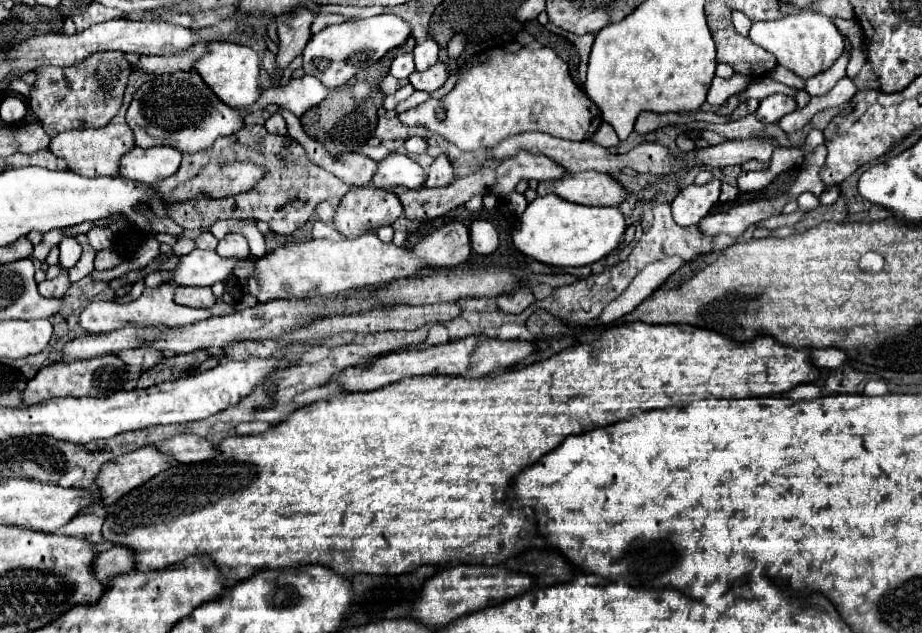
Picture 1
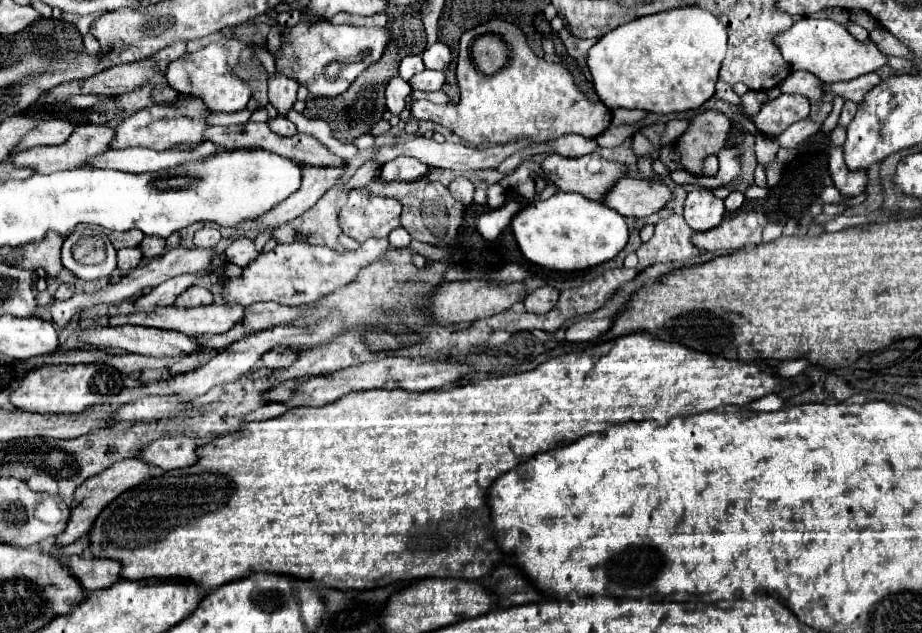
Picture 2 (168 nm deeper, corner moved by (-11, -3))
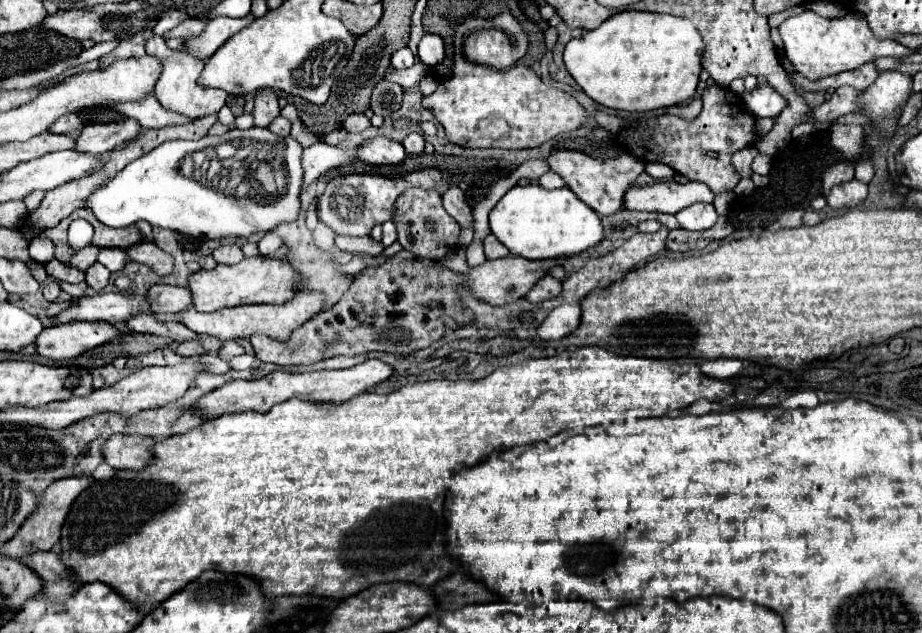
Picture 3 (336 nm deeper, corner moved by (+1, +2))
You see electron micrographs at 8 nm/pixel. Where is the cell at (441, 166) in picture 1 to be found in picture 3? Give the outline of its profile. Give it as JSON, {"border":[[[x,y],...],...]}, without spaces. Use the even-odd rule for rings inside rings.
{"border":[[[450,185],[444,195],[444,209],[460,223],[460,227],[470,227],[472,225],[472,209],[464,201],[464,193],[460,191],[458,185]]]}

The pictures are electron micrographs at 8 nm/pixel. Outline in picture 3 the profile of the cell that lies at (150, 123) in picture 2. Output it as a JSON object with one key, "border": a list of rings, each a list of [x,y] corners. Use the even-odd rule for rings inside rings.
{"border":[[[122,119],[116,123],[90,123],[82,129],[76,141],[76,151],[106,153],[116,147],[124,147],[128,141],[140,135],[142,127],[136,119]]]}

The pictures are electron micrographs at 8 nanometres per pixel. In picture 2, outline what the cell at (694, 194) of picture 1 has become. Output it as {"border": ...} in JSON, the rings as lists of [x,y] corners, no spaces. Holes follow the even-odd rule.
{"border":[[[694,188],[684,204],[684,220],[694,232],[716,228],[724,220],[724,202],[712,196],[708,188]]]}

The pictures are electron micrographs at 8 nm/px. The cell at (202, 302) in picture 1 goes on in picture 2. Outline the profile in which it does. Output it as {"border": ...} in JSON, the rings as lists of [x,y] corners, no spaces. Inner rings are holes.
{"border":[[[200,286],[186,288],[174,302],[176,308],[194,308],[194,306],[204,306],[204,304],[212,304],[212,294]]]}

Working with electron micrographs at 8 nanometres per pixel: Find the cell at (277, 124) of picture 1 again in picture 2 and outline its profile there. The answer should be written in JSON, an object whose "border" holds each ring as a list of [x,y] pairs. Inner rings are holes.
{"border":[[[276,116],[274,120],[270,120],[268,126],[278,136],[294,136],[296,134],[296,126],[288,118],[282,118],[282,116]]]}

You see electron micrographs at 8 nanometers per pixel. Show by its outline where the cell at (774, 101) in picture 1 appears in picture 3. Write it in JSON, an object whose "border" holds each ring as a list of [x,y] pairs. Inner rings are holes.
{"border":[[[770,85],[756,87],[752,93],[744,93],[742,99],[744,99],[748,111],[756,119],[764,119],[764,117],[776,119],[782,113],[782,109],[786,107],[786,99]]]}

